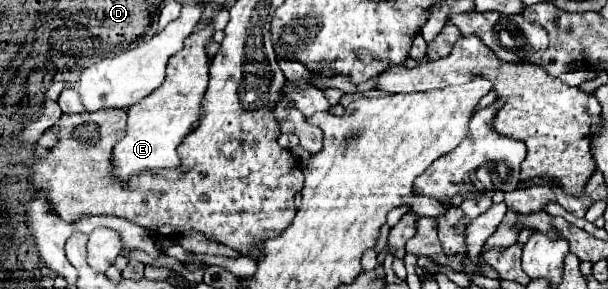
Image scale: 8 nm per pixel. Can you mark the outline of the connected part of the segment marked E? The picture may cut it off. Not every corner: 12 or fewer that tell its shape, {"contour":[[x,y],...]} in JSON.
{"contour":[[212,27],[170,57],[162,87],[128,109],[112,175],[178,169],[200,119]]}

